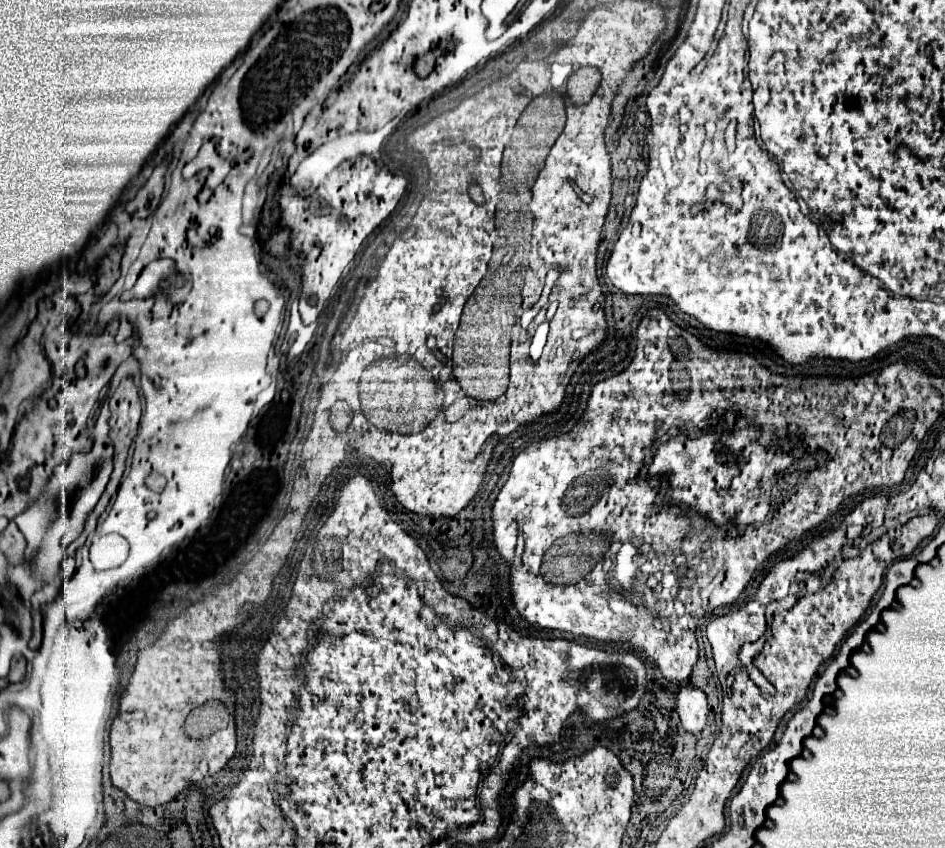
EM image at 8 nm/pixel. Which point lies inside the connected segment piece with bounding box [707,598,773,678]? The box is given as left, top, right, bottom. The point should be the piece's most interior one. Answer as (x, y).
(726, 633)

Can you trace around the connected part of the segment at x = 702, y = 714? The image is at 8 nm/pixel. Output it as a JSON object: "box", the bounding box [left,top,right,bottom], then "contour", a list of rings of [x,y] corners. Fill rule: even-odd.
{"box":[677,686,709,736],"contour":[[[691,686],[681,688],[677,694],[677,712],[683,728],[699,736],[705,730],[709,718],[709,704],[705,692]]]}

